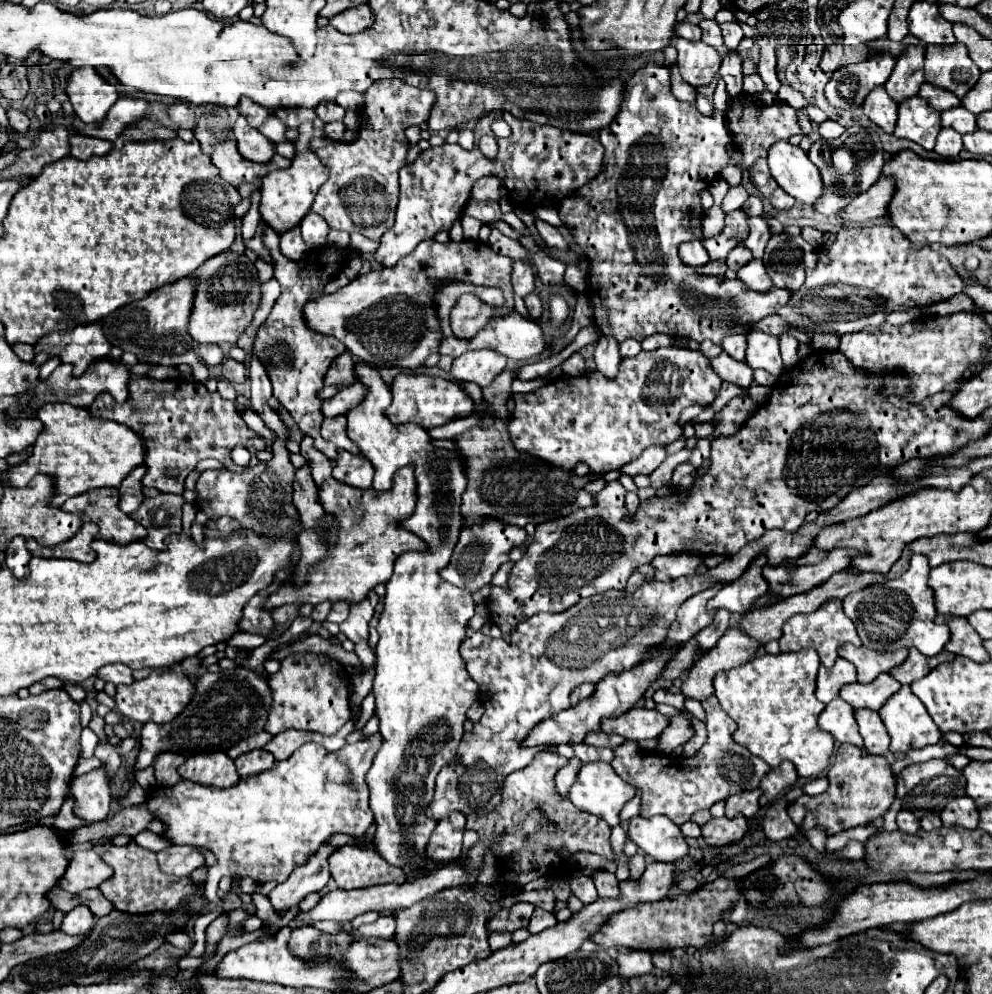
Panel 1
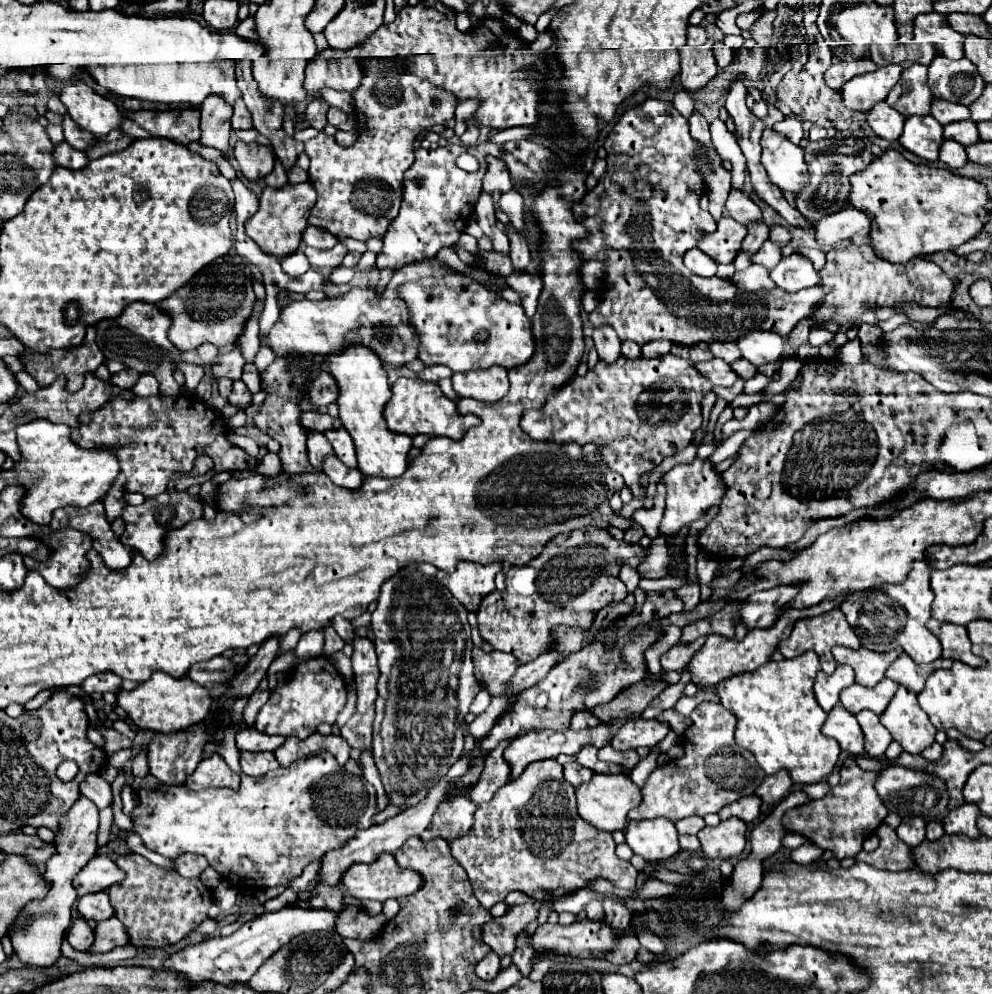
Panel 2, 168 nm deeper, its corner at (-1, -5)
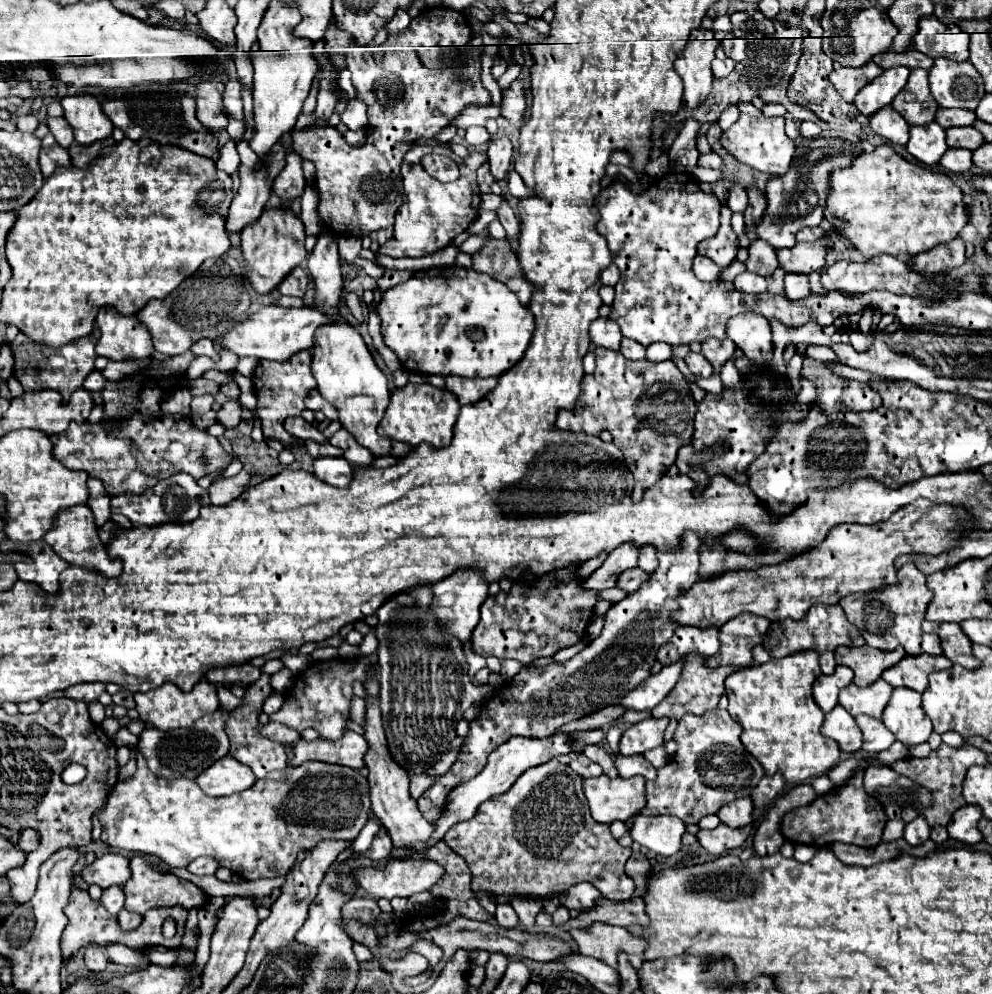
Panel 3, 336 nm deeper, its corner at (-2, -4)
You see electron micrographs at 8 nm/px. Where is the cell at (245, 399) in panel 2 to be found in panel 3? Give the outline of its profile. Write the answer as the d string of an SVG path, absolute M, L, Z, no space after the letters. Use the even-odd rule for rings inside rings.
M226 401L222 405L222 409L216 413L216 423L224 425L226 429L232 429L240 423L240 413L242 413L242 409L236 401Z

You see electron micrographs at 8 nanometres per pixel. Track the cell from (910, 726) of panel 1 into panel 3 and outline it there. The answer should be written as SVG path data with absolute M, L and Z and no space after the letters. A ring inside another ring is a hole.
M894 689L886 709L882 723L894 733L894 737L906 747L926 743L932 733L932 721L926 717L922 709L920 693L910 689Z

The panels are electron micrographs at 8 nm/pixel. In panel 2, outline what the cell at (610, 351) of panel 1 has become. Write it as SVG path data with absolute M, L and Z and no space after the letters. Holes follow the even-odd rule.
M611 326L595 328L593 342L595 342L595 350L599 354L599 360L613 364L621 356L621 340L617 338L617 334L613 332Z

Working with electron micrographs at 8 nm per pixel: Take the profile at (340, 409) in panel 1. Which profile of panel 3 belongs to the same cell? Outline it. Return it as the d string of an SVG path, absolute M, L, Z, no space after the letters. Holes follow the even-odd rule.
M288 417L284 421L284 429L292 437L296 437L300 441L308 441L308 439L312 439L312 441L324 441L324 435L314 425L306 423L302 417Z

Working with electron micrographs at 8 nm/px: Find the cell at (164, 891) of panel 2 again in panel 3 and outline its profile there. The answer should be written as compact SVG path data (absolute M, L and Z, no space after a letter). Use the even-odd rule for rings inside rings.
M134 857L130 861L130 867L132 867L132 877L122 887L124 893L126 893L124 909L128 909L128 911L144 915L148 909L166 907L166 905L182 905L186 911L190 911L190 909L202 907L206 903L204 891L198 889L192 881L180 879L180 877L176 877L172 873L164 873L164 871L160 871L160 867L154 867L144 857Z

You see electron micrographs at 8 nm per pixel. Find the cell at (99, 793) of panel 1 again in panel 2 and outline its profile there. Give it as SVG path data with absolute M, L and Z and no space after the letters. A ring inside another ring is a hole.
M79 796L73 808L61 818L59 830L55 834L57 856L53 856L45 864L45 878L51 880L51 890L43 900L31 900L21 914L17 916L15 924L9 930L13 948L23 964L27 966L53 966L61 954L61 940L65 930L71 926L71 906L77 900L75 888L71 886L73 878L79 870L97 854L97 834L99 834L99 808L87 798Z

